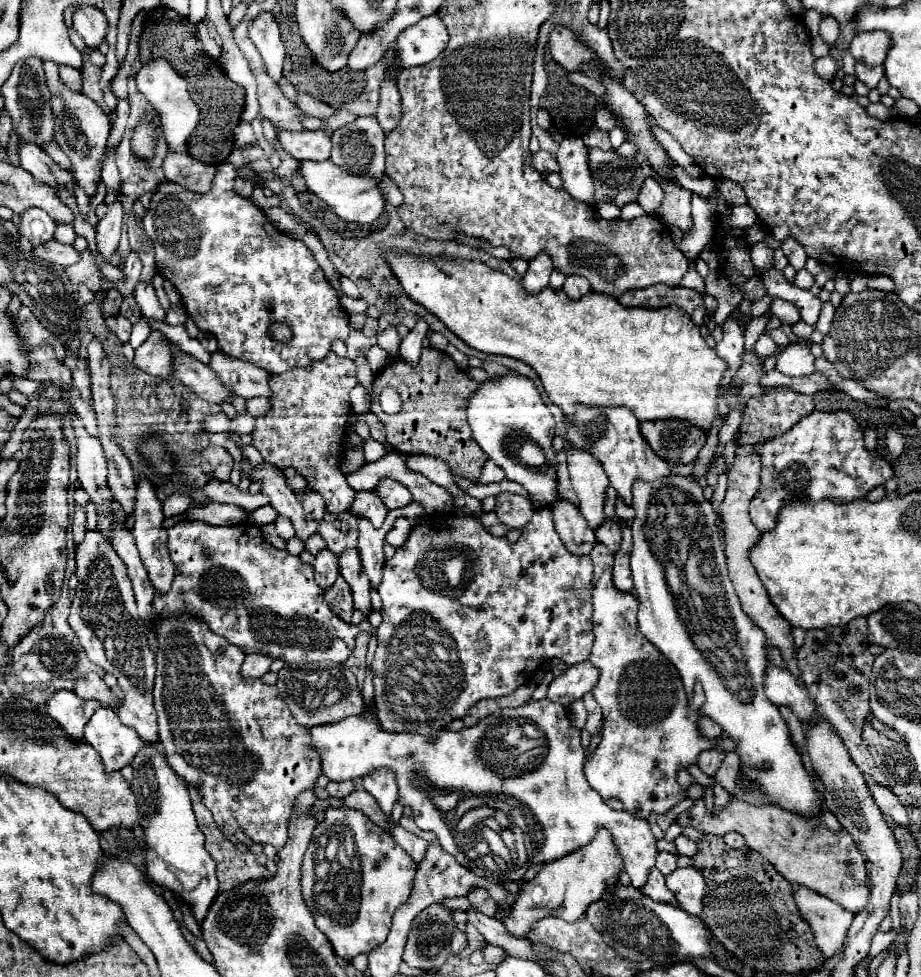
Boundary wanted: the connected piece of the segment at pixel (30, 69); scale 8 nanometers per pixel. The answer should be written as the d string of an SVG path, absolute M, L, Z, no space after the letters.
M30 59L28 65L16 65L10 79L2 87L2 95L6 99L6 111L16 129L16 137L26 143L46 145L54 139L54 121L56 115L50 107L50 89L46 83L44 67L40 59Z

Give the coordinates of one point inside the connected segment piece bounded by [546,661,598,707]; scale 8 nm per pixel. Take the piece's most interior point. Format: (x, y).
(579, 679)

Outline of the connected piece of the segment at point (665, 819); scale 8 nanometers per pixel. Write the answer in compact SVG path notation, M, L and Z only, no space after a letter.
M650 813L648 823L650 823L650 829L652 829L654 837L656 837L656 839L662 839L664 833L666 833L666 829L668 829L670 823L672 823L672 815L668 815L668 813L662 813L662 815L660 815L660 813Z

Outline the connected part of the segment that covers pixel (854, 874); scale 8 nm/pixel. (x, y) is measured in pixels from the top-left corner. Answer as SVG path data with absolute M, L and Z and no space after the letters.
M732 797L720 811L708 811L704 805L704 799L696 799L690 809L678 815L676 825L680 827L694 827L702 833L714 833L724 835L730 829L744 835L750 849L764 855L780 875L786 875L790 883L804 885L834 903L842 905L844 909L858 913L866 907L870 899L870 879L866 871L866 861L860 855L856 843L848 835L848 831L832 833L824 823L818 827L812 825L806 819L800 819L798 815L792 815L790 811L784 811L774 805L752 805L746 801L740 801Z

